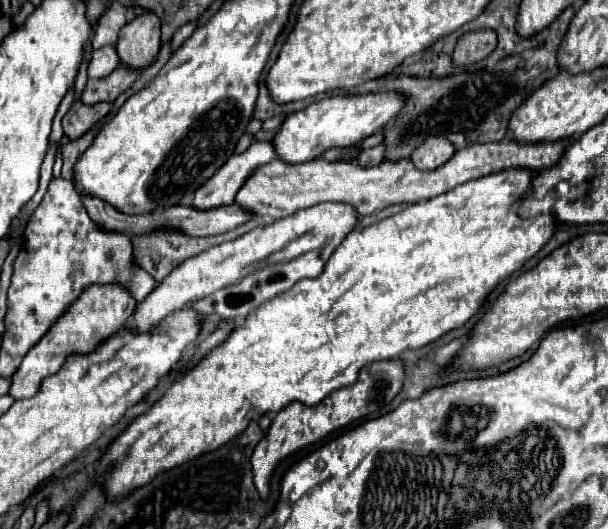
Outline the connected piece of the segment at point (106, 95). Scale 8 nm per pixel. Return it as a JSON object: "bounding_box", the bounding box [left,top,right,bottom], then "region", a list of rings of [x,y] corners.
{"bounding_box":[82,66,138,104],"region":[[[118,66],[110,76],[100,78],[100,80],[88,80],[84,92],[82,92],[82,100],[86,104],[98,104],[98,102],[114,102],[118,98],[118,94],[126,92],[134,80],[138,78],[136,70],[128,70],[126,66]]]}

